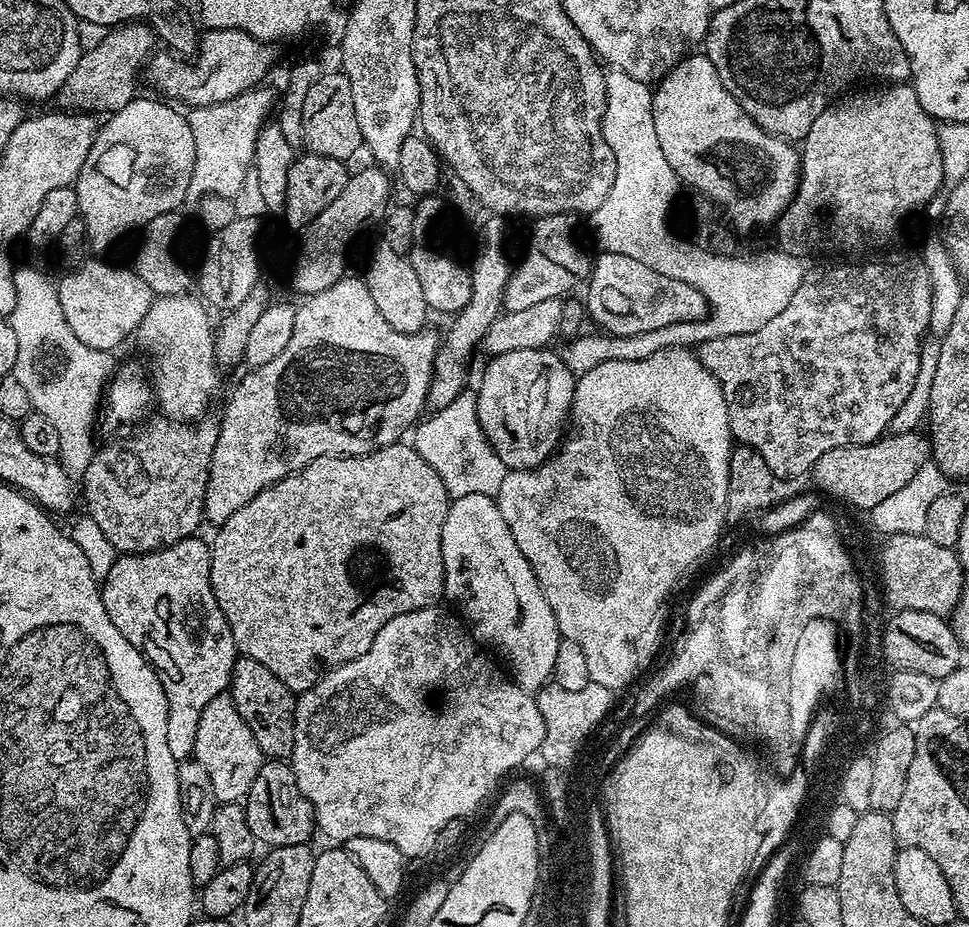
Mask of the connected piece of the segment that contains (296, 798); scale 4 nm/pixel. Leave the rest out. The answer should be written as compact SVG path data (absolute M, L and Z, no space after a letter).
M265 759L243 805L252 837L261 845L268 844L269 849L308 844L312 832L317 831L312 803L308 801L306 794L302 794L302 790L298 790L292 765L284 760Z

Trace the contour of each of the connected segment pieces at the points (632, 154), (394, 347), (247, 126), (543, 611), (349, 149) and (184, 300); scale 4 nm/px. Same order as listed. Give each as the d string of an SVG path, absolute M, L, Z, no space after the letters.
M609 69L605 73L605 80L607 82L607 98L606 106L604 107L604 137L606 142L614 150L614 158L616 159L616 177L614 178L614 186L610 186L610 194L606 194L606 202L602 202L602 206L598 206L598 210L591 213L590 220L596 223L596 240L600 243L598 246L600 252L613 252L614 254L626 254L626 258L638 258L638 262L642 262L646 266L650 266L650 270L658 270L658 274L666 274L666 278L674 278L686 282L690 286L694 286L702 293L708 300L709 313L703 320L694 320L682 324L671 324L670 326L662 326L658 330L650 330L646 334L634 334L633 336L610 336L603 331L595 330L596 332L588 332L589 330L581 331L580 335L573 336L563 341L564 348L561 349L561 356L566 362L566 366L577 377L586 374L590 370L594 370L594 366L602 366L602 362L610 362L611 360L621 360L622 362L634 362L642 358L650 358L650 354L654 354L658 350L666 350L667 348L692 348L698 346L704 340L713 340L719 336L733 336L734 334L746 334L747 332L757 332L762 326L766 326L766 322L770 322L770 318L774 318L778 314L782 314L782 310L786 310L786 306L790 306L790 298L794 298L794 290L798 290L798 286L804 280L804 273L806 271L805 265L800 265L797 257L787 254L775 254L769 260L764 260L761 264L747 264L744 260L735 260L732 256L711 256L713 253L709 249L692 244L688 240L683 240L674 229L668 225L668 219L672 216L672 203L676 200L676 184L678 185L678 177L675 172L665 170L663 167L655 168L652 165L652 152L654 156L654 137L652 135L652 123L654 122L654 114L652 113L652 103L648 100L653 93L651 87L642 80L632 78L626 74L625 71L618 71L616 69Z
M352 274L345 275L344 279L334 282L334 286L330 286L326 290L322 290L318 294L307 297L303 301L304 305L299 305L296 308L296 325L294 326L294 334L290 338L290 343L286 345L286 350L282 350L282 354L278 354L278 358L273 358L271 362L266 362L266 366L258 366L257 368L245 371L245 376L241 378L236 384L236 389L232 392L232 397L228 400L228 405L224 408L224 416L220 420L220 433L218 434L218 442L214 446L214 454L210 462L210 470L208 471L208 485L206 486L206 498L204 499L204 515L207 523L212 523L212 526L219 526L226 522L226 518L230 518L230 514L234 514L234 510L242 510L242 506L246 506L246 502L250 502L250 498L254 498L262 490L266 490L271 484L277 484L282 478L291 476L292 473L297 472L299 468L304 468L310 462L314 462L323 456L361 456L367 452L372 452L375 448L382 446L390 446L397 443L401 439L400 436L404 431L411 429L413 425L421 419L422 413L425 411L428 403L428 391L430 390L430 382L432 381L432 371L434 370L434 358L436 352L440 349L440 340L435 336L431 330L423 332L415 332L415 334L402 334L398 330L394 330L394 326L390 326L390 322L386 322L386 318L382 318L382 314L378 314L378 306L374 306L374 298L370 298L370 290L364 285L363 279L352 277Z
M254 87L226 102L196 107L187 113L195 152L194 170L187 190L189 201L198 202L211 194L233 199L240 190L246 171L252 165L257 136L276 104L276 96L274 98L271 90L264 87Z
M486 494L457 496L449 503L446 522L442 526L442 562L444 563L444 596L452 599L470 625L470 631L481 645L493 644L504 655L507 671L522 690L533 694L552 680L554 657L558 655L561 634L554 610L542 594L542 586L534 574L531 562L518 550L506 518L498 510L495 499Z
M325 71L307 91L305 106L302 109L302 131L305 135L303 147L317 156L329 156L348 162L359 148L361 150L364 140L354 112L350 79L343 71Z
M156 296L134 333L134 340L152 359L150 384L158 404L160 400L159 411L172 420L185 422L205 415L212 395L220 388L221 369L216 363L214 320L208 317L209 309L193 296Z

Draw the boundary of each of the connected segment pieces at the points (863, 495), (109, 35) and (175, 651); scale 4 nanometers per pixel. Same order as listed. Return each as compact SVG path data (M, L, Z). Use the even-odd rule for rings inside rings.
M919 431L891 433L872 444L847 444L826 450L826 454L814 462L810 479L825 497L833 496L852 508L869 510L906 486L919 468L929 463L930 440L927 435L920 435Z
M129 22L113 27L98 42L98 46L88 51L81 51L78 66L74 66L70 78L62 82L58 93L59 107L85 114L111 114L137 99L136 71L141 71L146 58L153 55L158 37L151 27L144 22Z
M187 536L185 540L174 542L169 548L160 548L157 552L133 552L131 554L117 555L116 561L110 567L109 574L105 576L100 584L102 606L106 606L106 614L110 614L110 622L114 622L114 626L118 626L118 630L122 630L122 634L145 656L162 682L162 690L166 694L166 706L168 707L168 713L166 714L166 742L170 745L170 754L174 754L174 758L178 762L189 759L195 753L196 739L198 738L198 718L202 718L202 710L206 710L208 703L229 691L232 683L234 662L238 655L236 643L230 634L230 626L226 622L226 618L214 598L214 590L210 586L211 557L212 549L205 541L203 544L200 538Z

